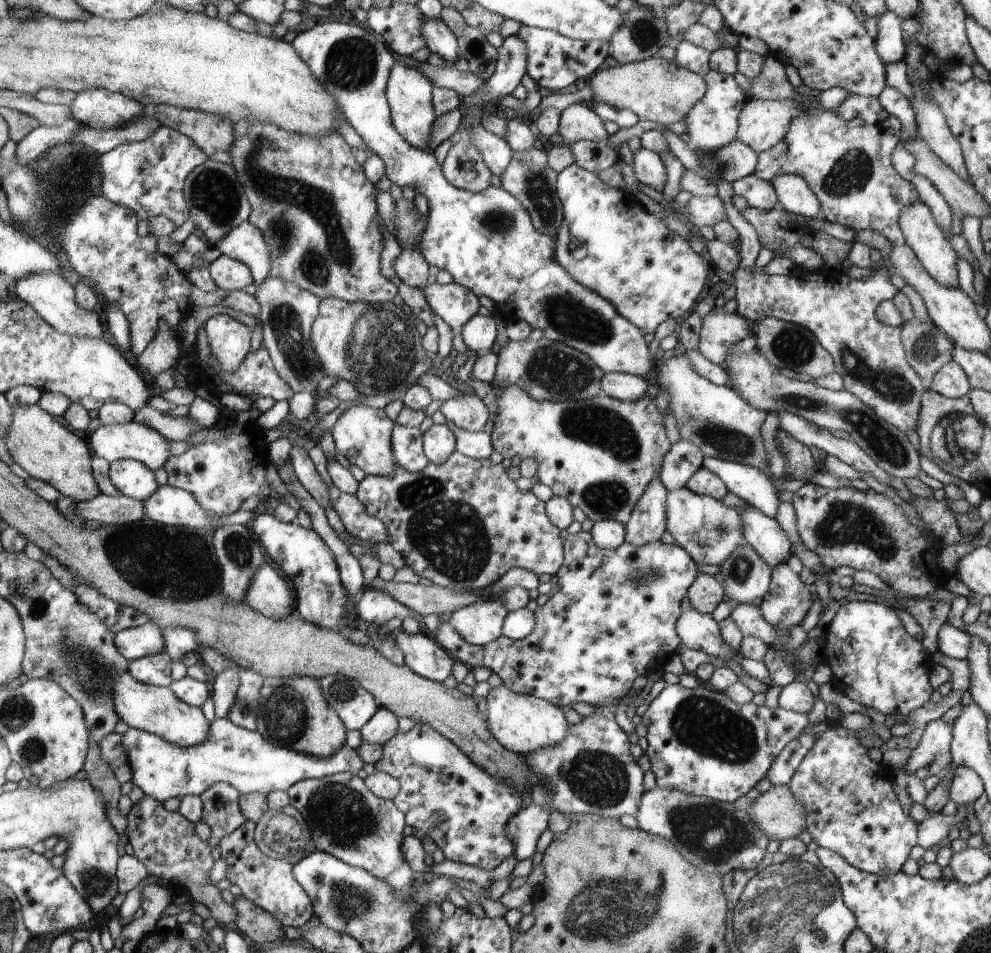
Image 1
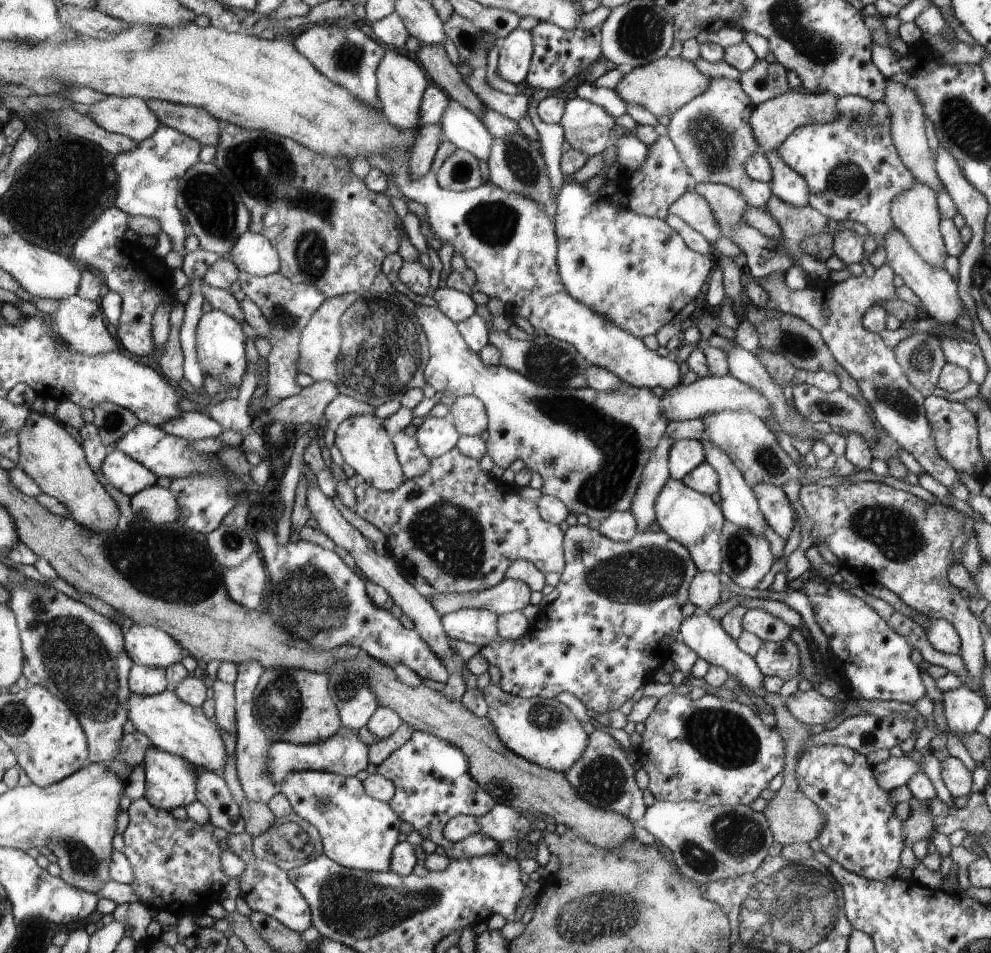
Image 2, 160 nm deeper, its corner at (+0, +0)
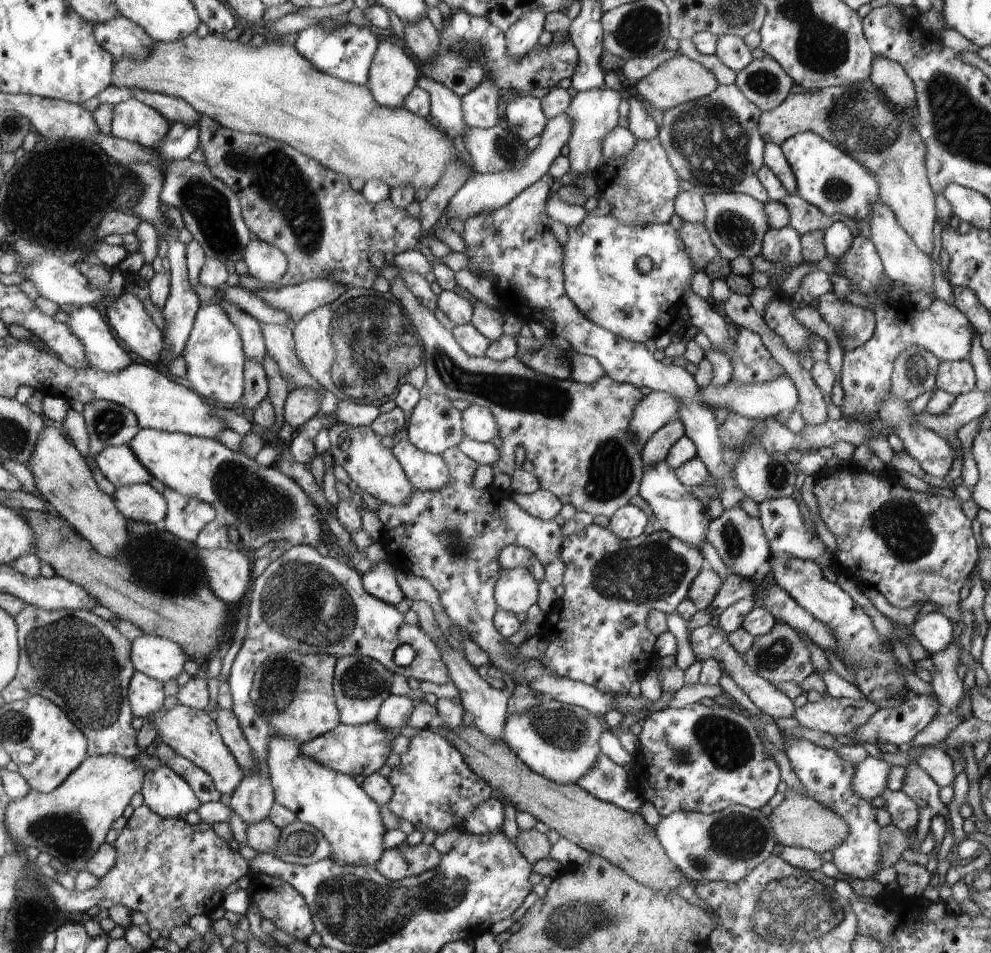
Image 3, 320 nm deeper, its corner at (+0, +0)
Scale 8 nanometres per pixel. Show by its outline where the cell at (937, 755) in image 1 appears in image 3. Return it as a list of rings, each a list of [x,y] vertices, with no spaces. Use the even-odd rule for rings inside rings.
[[[868,755],[866,760],[856,765],[856,772],[852,778],[852,790],[866,800],[884,794],[884,790],[888,789],[887,782],[891,768],[890,762]]]

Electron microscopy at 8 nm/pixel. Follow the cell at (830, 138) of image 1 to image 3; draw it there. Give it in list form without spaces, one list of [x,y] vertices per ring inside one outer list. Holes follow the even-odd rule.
[[[800,132],[779,146],[796,176],[795,194],[826,216],[843,215],[856,222],[870,224],[872,206],[880,202],[880,186],[876,176],[870,174],[858,160],[814,132]]]

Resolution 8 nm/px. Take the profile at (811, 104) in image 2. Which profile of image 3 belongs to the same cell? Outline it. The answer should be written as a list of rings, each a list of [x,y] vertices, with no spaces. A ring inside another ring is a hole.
[[[864,80],[863,91],[857,86],[828,87],[820,91],[790,94],[780,106],[762,112],[758,118],[758,131],[765,143],[780,145],[800,132],[814,132],[824,140],[831,141],[848,152],[854,160],[858,160],[870,174],[876,176],[880,186],[880,201],[886,204],[898,224],[912,238],[916,247],[926,255],[931,255],[934,249],[934,226],[936,216],[936,193],[932,191],[925,164],[925,147],[916,129],[916,116],[904,108],[894,108],[884,94],[872,84],[872,80]]]

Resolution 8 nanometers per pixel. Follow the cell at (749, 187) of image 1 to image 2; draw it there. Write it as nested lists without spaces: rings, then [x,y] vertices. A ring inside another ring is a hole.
[[[725,77],[713,78],[708,90],[670,116],[668,138],[680,153],[684,166],[697,183],[718,183],[735,188],[744,195],[750,207],[765,208],[773,195],[770,184],[755,181],[745,171],[745,163],[754,153],[762,151],[750,124],[755,105],[740,82]]]

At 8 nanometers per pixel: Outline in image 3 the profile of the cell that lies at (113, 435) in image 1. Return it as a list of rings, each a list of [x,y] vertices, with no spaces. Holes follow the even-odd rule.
[[[141,428],[140,432],[128,442],[128,448],[131,448],[139,461],[150,470],[152,477],[166,485],[168,491],[196,496],[206,504],[212,504],[216,508],[218,520],[226,527],[234,526],[240,532],[239,547],[250,554],[258,551],[264,544],[276,544],[275,548],[280,548],[284,552],[297,545],[316,548],[324,540],[321,510],[316,508],[316,504],[302,492],[302,488],[296,482],[292,482],[292,478],[278,474],[278,470],[274,470],[273,465],[262,468],[258,466],[255,458],[232,452],[216,439],[150,428]]]

